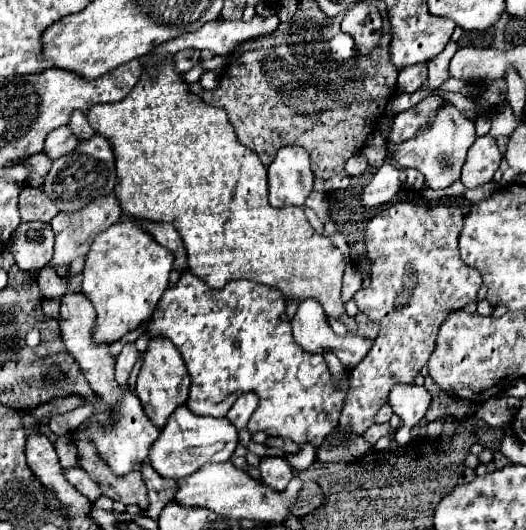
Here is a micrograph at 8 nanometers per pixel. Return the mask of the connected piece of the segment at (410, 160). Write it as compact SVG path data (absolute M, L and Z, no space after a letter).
M447 105L439 111L435 121L429 129L419 131L411 141L405 141L399 149L395 149L393 159L401 167L413 167L423 173L427 187L431 189L445 189L451 183L455 183L461 175L463 161L467 157L467 149L475 141L475 123L467 119L461 111L457 111L453 105Z

